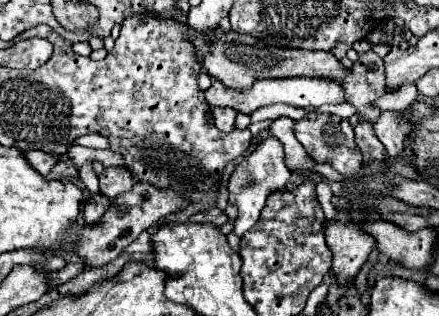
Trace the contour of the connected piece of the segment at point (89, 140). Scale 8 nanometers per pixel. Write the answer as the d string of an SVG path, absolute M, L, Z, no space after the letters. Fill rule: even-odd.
M97 134L79 136L75 142L81 144L81 146L89 146L89 148L107 148L107 142L103 140L103 136L97 136Z

